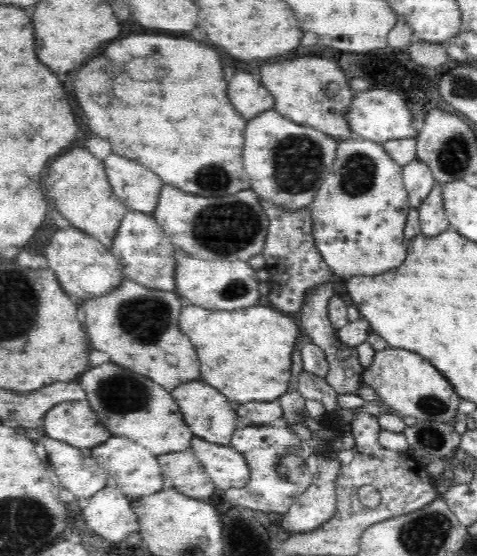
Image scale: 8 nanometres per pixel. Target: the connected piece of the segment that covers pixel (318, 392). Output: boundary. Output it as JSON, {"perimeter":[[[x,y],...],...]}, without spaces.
{"perimeter":[[[303,370],[296,379],[299,386],[298,392],[304,399],[315,399],[319,401],[328,412],[340,410],[337,402],[338,393],[329,386],[323,377],[309,373]]]}

